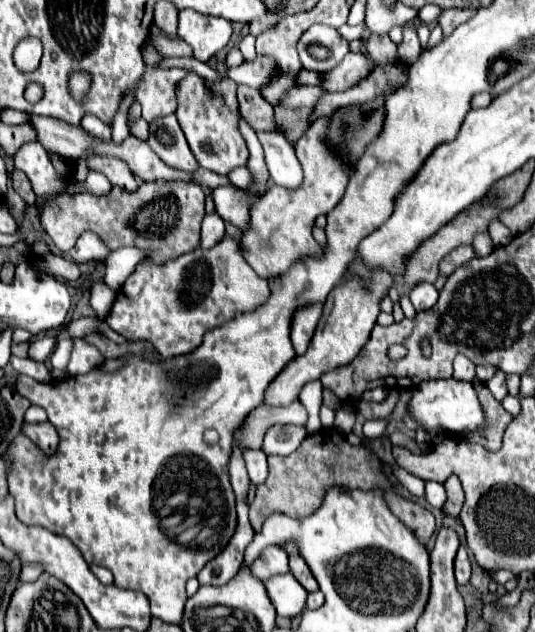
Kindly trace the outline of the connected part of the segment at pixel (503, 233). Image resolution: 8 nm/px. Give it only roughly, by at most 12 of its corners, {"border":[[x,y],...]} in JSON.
{"border":[[498,219],[489,224],[495,247],[507,246],[514,235]]}

